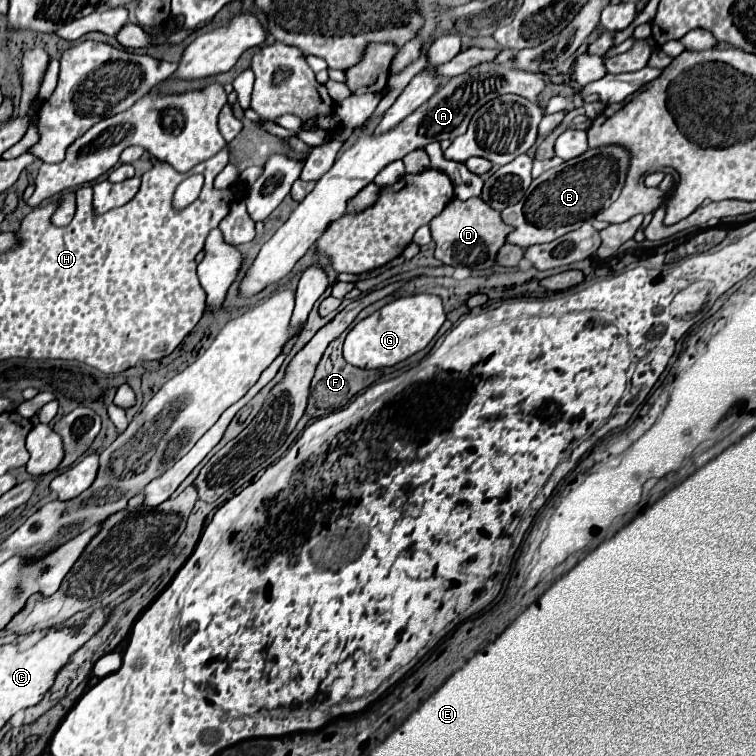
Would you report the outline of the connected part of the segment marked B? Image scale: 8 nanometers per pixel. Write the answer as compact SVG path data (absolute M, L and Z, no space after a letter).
M605 145L599 149L587 149L587 153L533 179L531 189L527 189L527 197L515 207L511 205L501 211L501 219L513 227L507 241L525 249L535 243L549 243L569 231L579 229L601 209L607 209L613 201L617 201L627 179L629 159L631 155L621 145Z

